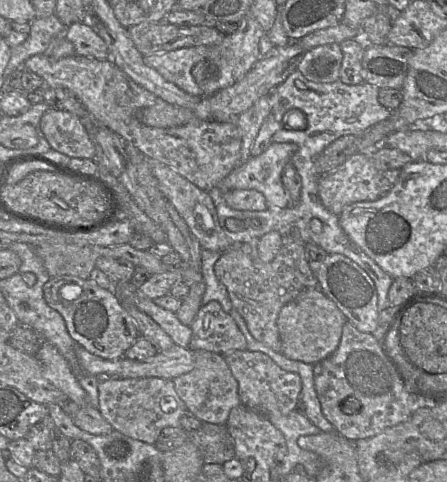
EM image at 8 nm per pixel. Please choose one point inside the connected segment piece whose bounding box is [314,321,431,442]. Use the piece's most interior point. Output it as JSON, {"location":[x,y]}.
{"location":[361,393]}

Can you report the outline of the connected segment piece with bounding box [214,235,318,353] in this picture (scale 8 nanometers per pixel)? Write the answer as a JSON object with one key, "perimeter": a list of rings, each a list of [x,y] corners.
{"perimeter":[[[292,235],[281,236],[281,247],[275,258],[264,263],[257,251],[258,241],[232,243],[214,266],[214,272],[225,286],[229,299],[244,319],[250,334],[259,342],[281,353],[277,318],[281,308],[307,288],[318,287],[317,279],[305,257],[305,243]]]}

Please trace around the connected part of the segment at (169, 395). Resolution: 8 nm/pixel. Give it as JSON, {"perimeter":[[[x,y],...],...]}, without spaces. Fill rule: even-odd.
{"perimeter":[[[162,378],[117,379],[98,384],[98,398],[103,418],[121,434],[155,445],[165,427],[180,427],[181,416],[187,411],[175,391],[173,380]]]}

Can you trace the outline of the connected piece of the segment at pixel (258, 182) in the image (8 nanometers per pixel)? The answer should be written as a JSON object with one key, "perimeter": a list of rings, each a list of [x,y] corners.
{"perimeter":[[[271,142],[267,149],[259,156],[251,156],[247,161],[240,162],[238,166],[218,184],[215,191],[208,193],[213,193],[214,197],[221,198],[221,192],[223,193],[224,191],[253,189],[263,194],[268,208],[286,208],[289,206],[289,197],[282,184],[282,172],[297,149],[298,146],[294,143]]]}

